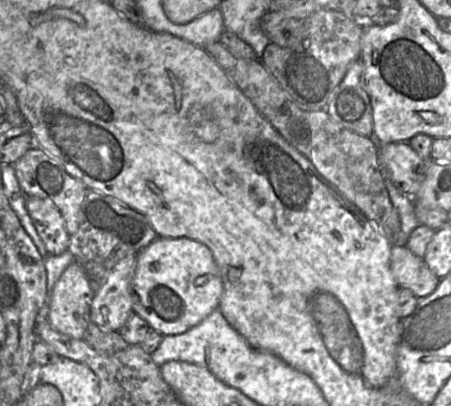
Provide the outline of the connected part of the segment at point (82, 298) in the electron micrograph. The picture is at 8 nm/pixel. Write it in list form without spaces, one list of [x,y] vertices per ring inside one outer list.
[[[73,261],[62,273],[48,299],[47,319],[56,331],[84,339],[91,322],[91,303],[95,291],[84,268]]]

